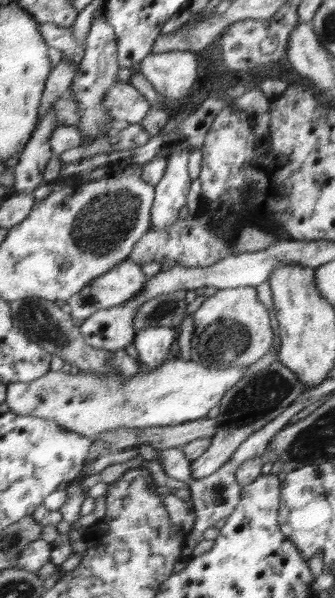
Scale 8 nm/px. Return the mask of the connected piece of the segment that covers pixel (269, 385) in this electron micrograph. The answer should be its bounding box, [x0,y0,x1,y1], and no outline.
[188,361,305,482]

